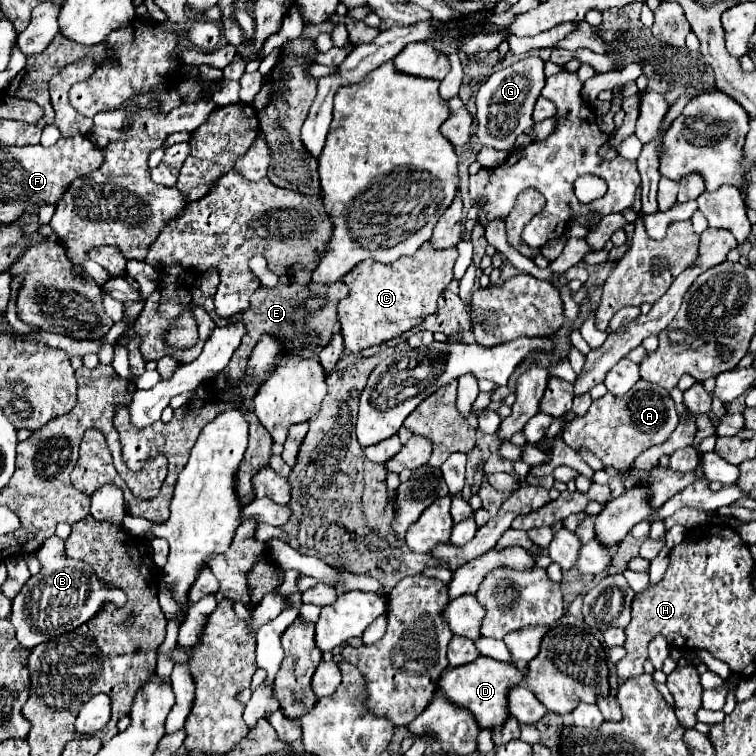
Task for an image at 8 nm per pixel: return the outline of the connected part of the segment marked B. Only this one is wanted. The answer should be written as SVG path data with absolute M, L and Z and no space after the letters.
M57 535L47 539L47 543L43 543L35 555L41 559L43 569L39 577L29 579L23 591L13 599L13 611L9 617L15 625L17 639L25 649L33 649L39 643L77 629L79 625L93 619L99 611L103 611L107 603L113 603L117 609L125 605L125 591L103 583L97 573L93 573L93 567L85 561L67 557L65 543L59 541Z

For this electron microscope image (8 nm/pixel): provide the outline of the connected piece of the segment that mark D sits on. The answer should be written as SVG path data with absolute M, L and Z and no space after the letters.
M479 657L475 663L457 667L457 669L447 669L443 673L443 679L439 681L439 693L437 695L447 695L451 697L453 703L467 707L477 719L483 729L495 729L501 727L507 717L509 717L509 703L507 695L513 687L519 687L525 675L513 665L513 663L503 663L495 661L491 657Z

